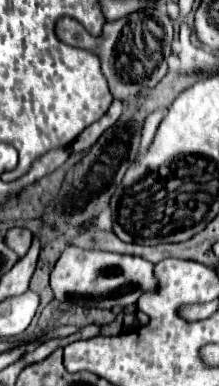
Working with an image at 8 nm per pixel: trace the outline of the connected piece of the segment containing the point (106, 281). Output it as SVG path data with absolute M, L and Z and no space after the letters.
M66 248L50 272L50 288L54 298L64 304L82 306L86 310L114 310L136 304L142 292L156 290L152 268L154 266L140 256Z

